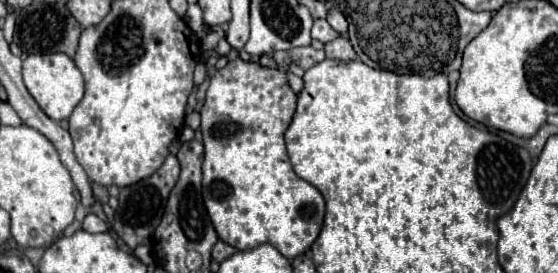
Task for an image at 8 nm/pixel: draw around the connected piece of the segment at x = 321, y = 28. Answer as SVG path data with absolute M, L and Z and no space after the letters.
M315 20L313 30L311 30L311 36L315 40L327 44L329 40L335 40L337 38L337 32L333 32L333 28L329 28L329 22L327 20Z

